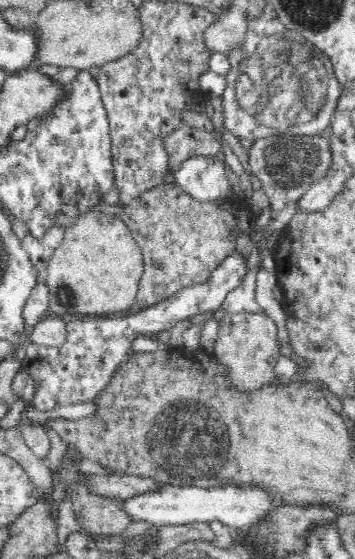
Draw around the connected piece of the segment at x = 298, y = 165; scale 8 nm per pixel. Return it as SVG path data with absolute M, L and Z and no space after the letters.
M288 131L286 135L259 139L248 151L248 161L254 177L261 181L262 189L268 199L277 207L277 211L288 201L297 201L320 179L327 175L327 169L333 165L333 151L330 139L318 133L314 136L297 135Z

